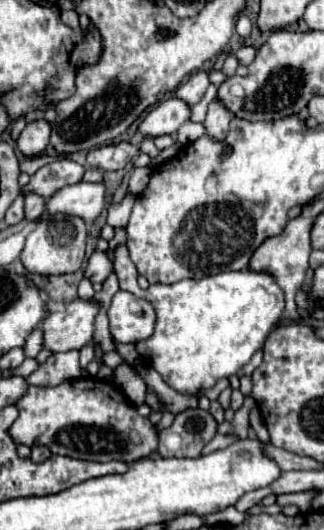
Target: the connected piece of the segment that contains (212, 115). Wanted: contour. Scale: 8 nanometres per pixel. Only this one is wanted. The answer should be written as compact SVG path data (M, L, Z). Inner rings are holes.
M213 100L209 104L209 110L207 110L207 118L205 118L205 130L207 134L213 138L213 140L223 140L229 132L229 120L231 120L231 114L227 108L221 106L219 100Z

